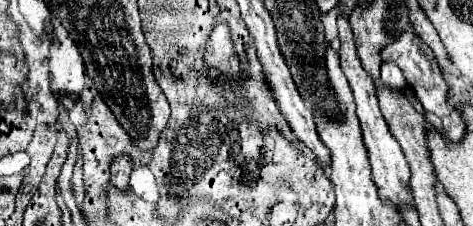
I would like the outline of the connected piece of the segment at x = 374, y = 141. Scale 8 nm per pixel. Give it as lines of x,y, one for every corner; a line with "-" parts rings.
346,16
338,18
338,38
340,38
340,62
342,62
342,72
348,78
348,84
352,88
354,94
354,102
356,102
356,116
360,118
360,128
362,128
362,138
370,156
370,166
372,166
372,180
378,186
378,194
382,198
382,202
390,202
394,204
398,210
402,206
414,206
414,198
410,192
410,168
408,162
398,146
398,142
392,138
388,124
378,108
378,98
376,98
376,90
374,90
374,82
370,82
366,70
360,64
360,58
356,56
356,44
354,44
354,34
350,30
350,22

